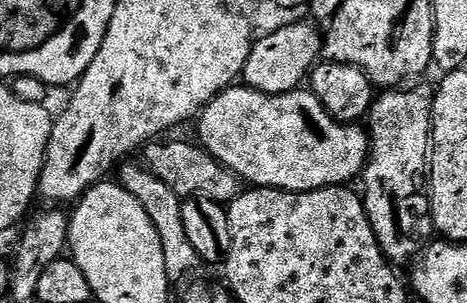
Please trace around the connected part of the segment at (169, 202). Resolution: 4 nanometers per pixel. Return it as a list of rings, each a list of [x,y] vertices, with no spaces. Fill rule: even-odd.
[[[127,161],[117,171],[117,174],[119,173],[117,181],[128,193],[136,196],[136,200],[140,200],[144,212],[148,212],[148,220],[152,220],[152,224],[160,236],[160,248],[164,250],[164,268],[168,272],[171,283],[178,284],[181,278],[188,277],[197,266],[200,266],[196,248],[192,248],[192,240],[188,240],[188,231],[184,229],[183,199],[172,188],[168,188],[168,184],[164,184],[164,180],[160,180],[156,175],[150,173],[145,165],[138,163],[137,166],[136,163],[129,162]]]

